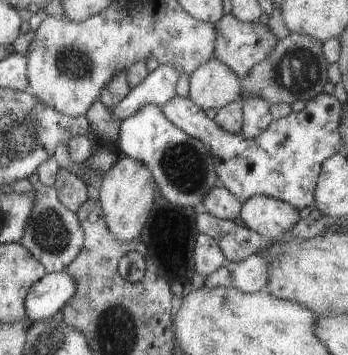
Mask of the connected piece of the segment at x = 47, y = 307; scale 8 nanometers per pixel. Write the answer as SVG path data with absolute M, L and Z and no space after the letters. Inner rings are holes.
M65 271L52 272L33 283L25 295L28 323L51 319L75 291L75 279Z

